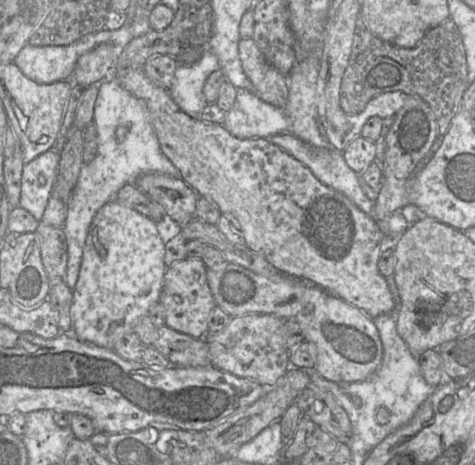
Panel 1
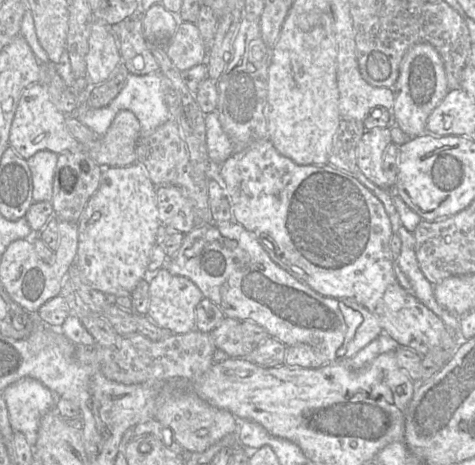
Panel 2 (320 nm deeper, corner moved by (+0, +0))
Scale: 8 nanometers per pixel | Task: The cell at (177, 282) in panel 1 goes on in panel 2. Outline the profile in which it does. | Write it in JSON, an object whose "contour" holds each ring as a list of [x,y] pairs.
{"contour":[[[166,267],[149,277],[149,310],[147,317],[172,334],[185,334],[196,326],[196,308],[203,299],[200,289],[188,278],[171,274]]]}

